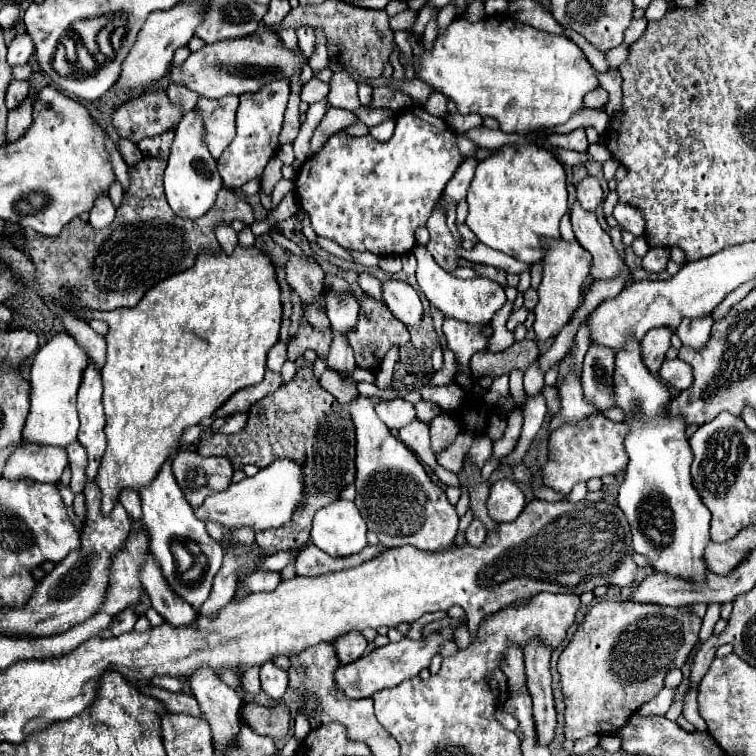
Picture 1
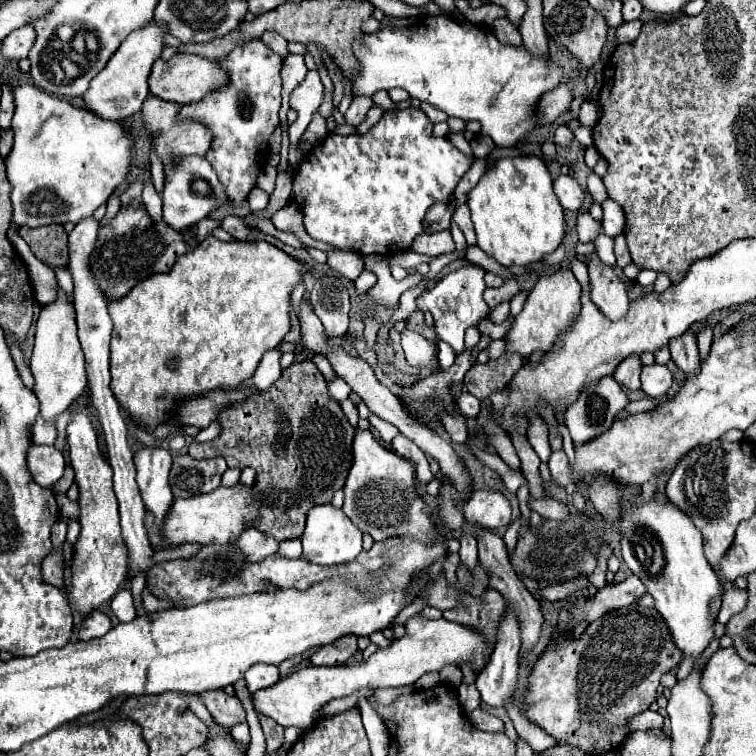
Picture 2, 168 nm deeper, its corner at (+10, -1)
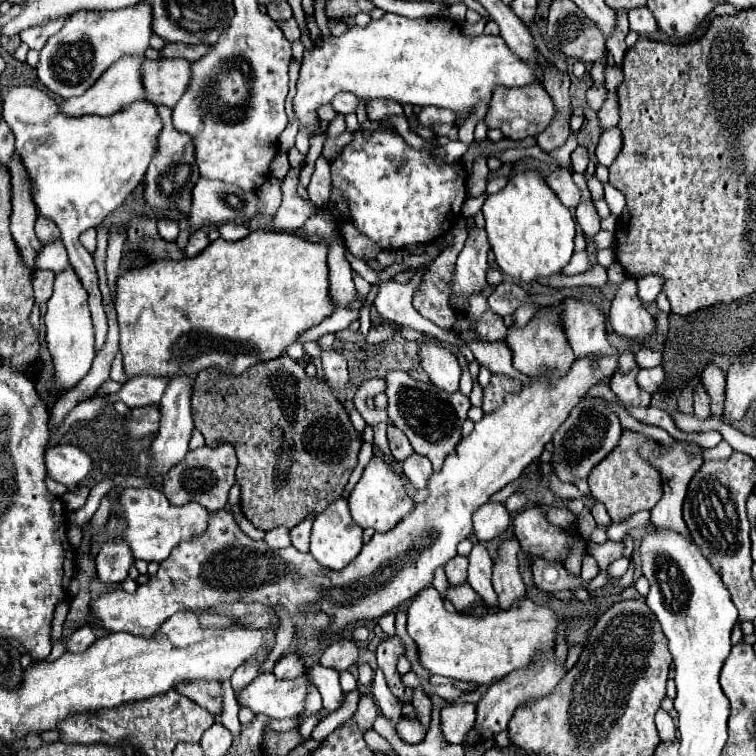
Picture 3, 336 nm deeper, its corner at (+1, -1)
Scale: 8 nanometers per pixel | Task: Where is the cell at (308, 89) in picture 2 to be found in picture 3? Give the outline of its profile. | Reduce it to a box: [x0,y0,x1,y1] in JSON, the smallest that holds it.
[331,91,355,115]

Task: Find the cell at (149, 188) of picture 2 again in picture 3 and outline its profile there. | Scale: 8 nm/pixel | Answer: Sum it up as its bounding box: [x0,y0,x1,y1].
[157,219,179,241]

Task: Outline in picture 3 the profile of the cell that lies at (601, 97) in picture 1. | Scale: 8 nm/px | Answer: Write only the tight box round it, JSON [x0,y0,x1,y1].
[485,83,557,141]

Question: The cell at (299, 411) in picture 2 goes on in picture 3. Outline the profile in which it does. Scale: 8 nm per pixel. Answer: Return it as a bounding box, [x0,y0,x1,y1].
[191,355,361,531]

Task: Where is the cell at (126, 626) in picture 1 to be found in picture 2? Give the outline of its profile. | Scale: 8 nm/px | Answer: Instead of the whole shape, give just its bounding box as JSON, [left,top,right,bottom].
[78,611,112,641]

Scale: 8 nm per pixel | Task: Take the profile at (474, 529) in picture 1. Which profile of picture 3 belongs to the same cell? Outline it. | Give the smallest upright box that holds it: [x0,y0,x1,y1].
[467,543,497,609]

